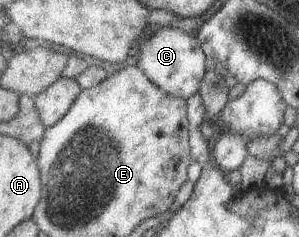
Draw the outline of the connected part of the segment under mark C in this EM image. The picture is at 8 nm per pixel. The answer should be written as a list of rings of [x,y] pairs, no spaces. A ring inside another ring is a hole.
[[[159,28],[150,38],[142,39],[135,51],[140,66],[146,75],[165,92],[177,98],[188,99],[200,91],[206,70],[206,52],[197,35],[183,29]]]

